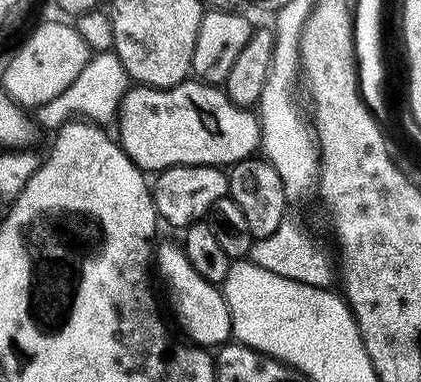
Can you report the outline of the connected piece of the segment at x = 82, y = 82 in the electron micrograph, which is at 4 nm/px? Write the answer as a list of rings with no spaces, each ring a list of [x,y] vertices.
[[[114,51],[94,53],[82,72],[79,72],[79,76],[64,92],[55,100],[36,109],[36,121],[40,127],[42,125],[50,130],[56,130],[62,123],[73,117],[82,118],[100,126],[107,126],[107,123],[110,125],[116,119],[122,97],[130,86],[130,76]]]

